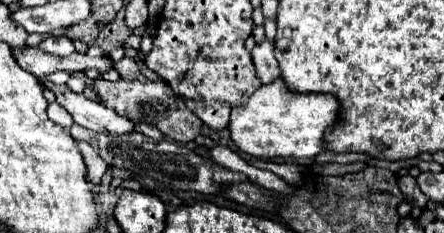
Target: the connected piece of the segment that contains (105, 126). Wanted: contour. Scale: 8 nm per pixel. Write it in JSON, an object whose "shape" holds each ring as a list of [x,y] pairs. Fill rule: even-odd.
{"shape":[[[47,76],[41,82],[45,88],[49,88],[57,96],[57,102],[71,114],[71,118],[77,124],[81,124],[89,130],[99,130],[99,132],[107,132],[107,134],[133,132],[133,122],[119,116],[115,110],[105,108],[101,102],[89,100],[83,94],[75,94],[65,84],[55,84]]]}

